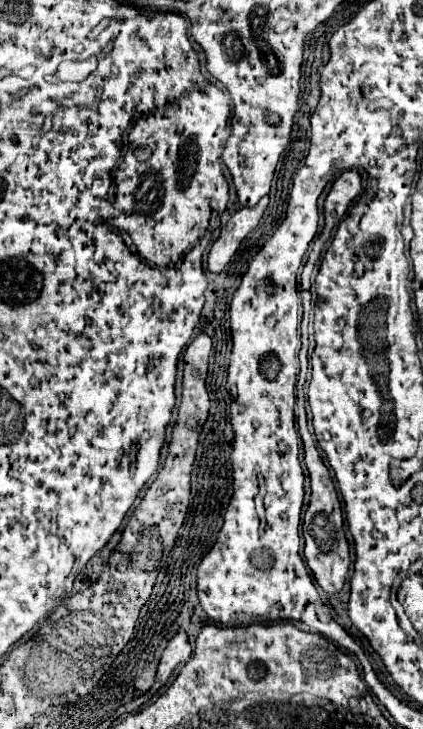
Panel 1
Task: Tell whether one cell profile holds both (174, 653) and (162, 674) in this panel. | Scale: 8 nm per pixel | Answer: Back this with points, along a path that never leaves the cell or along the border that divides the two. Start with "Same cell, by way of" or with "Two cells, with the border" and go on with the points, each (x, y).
Same cell, by way of (171, 664)

